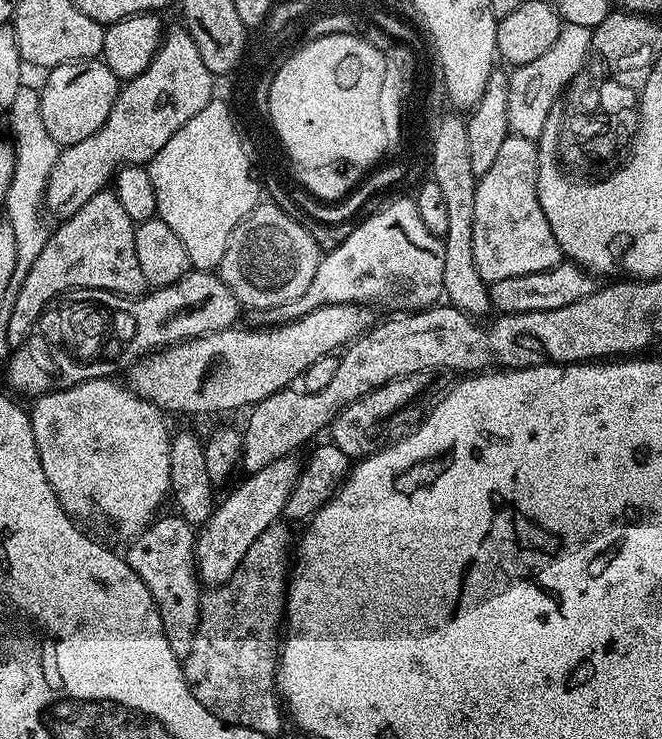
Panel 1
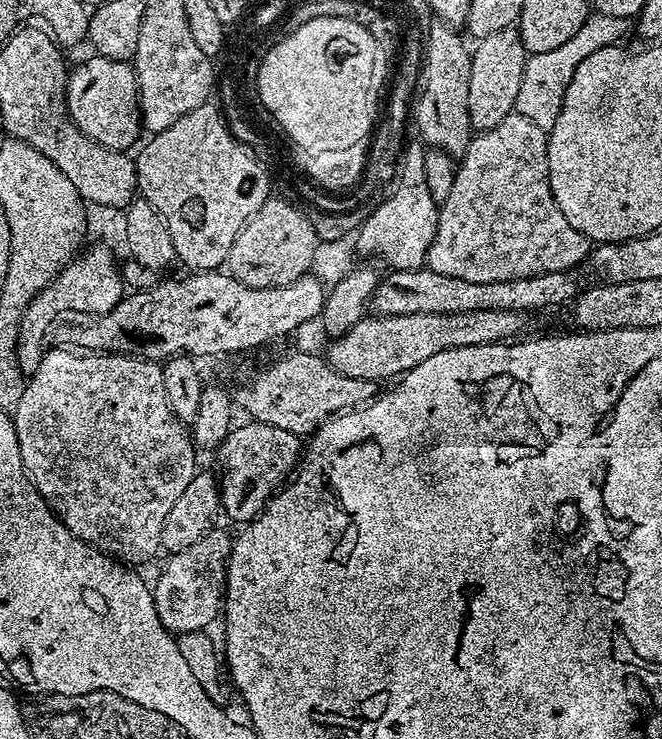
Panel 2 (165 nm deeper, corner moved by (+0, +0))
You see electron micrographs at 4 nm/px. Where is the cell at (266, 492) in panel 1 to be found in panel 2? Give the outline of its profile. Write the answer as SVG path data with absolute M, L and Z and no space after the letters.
M216 526L211 532L198 538L194 546L186 546L186 550L173 552L167 557L164 569L151 589L158 618L169 634L203 632L208 628L207 624L212 624L215 620L217 623L226 595L232 541L231 535L227 536L220 526Z

